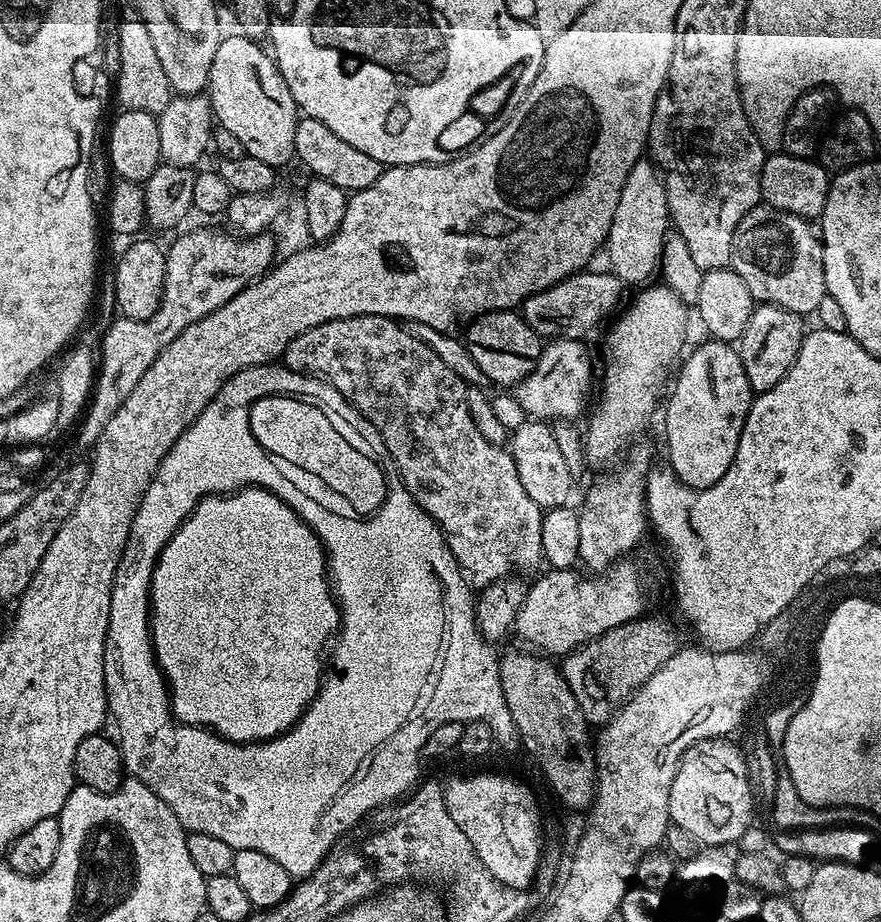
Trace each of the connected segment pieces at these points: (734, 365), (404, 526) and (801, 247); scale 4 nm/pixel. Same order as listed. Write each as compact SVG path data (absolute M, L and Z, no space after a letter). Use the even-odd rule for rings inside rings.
M705 339L701 348L687 353L671 385L672 397L664 412L664 440L668 443L668 460L672 472L691 488L709 488L730 470L742 426L754 399L740 353L731 343ZM680 372L680 377L679 376Z
M273 362L273 363L270 363L270 364L258 364L258 365L256 365L256 366L250 366L250 367L249 367L249 368L243 368L243 369L242 369L242 370L238 370L238 372L237 372L237 373L236 373L236 374L234 374L234 375L233 375L233 376L232 376L232 378L231 378L231 381L230 381L230 382L225 382L225 383L224 383L224 384L223 384L223 386L221 386L221 388L220 388L220 389L219 389L219 390L218 390L218 394L214 394L214 398L213 398L213 399L212 399L212 401L210 401L210 403L208 403L208 404L207 404L207 405L206 405L206 407L204 407L204 409L203 409L203 410L202 410L202 412L201 412L201 413L200 413L200 414L198 414L198 418L194 418L194 422L193 422L193 423L192 423L192 426L191 426L191 429L190 429L190 430L189 430L189 431L186 431L186 432L184 432L184 433L183 433L183 434L182 434L182 435L180 435L180 436L179 436L179 438L177 438L177 440L176 440L176 441L175 441L175 442L174 442L174 446L173 446L173 447L172 447L172 448L171 448L171 450L169 450L169 452L168 452L168 453L167 453L167 454L166 454L166 458L162 458L162 462L161 462L161 463L160 463L160 467L159 467L159 469L158 469L158 470L157 470L157 472L156 472L156 473L155 473L155 474L154 474L154 478L153 478L153 479L152 479L152 486L151 486L151 487L150 487L150 488L148 488L148 489L147 489L147 490L146 490L146 494L145 494L145 495L144 495L144 497L143 497L143 498L142 498L142 502L141 502L141 503L140 503L140 505L139 505L139 506L138 506L138 510L137 510L137 511L136 511L136 513L135 513L135 514L134 514L134 522L133 522L133 523L132 523L132 525L131 525L131 526L130 526L130 534L129 534L129 535L128 535L128 537L127 537L127 538L126 538L126 546L125 546L125 547L124 547L124 549L123 549L123 550L122 550L122 554L121 554L121 555L120 555L120 561L119 561L119 562L118 562L118 566L117 566L117 567L116 567L116 573L114 573L114 575L113 575L113 576L112 576L112 593L111 593L111 594L110 594L110 622L109 622L109 623L108 623L108 629L107 629L107 630L106 630L106 646L105 646L105 647L104 647L104 689L105 689L105 690L106 690L106 698L107 698L107 699L108 699L108 715L109 715L109 717L110 717L110 720L111 720L111 723L113 723L113 722L114 722L114 723L116 723L116 732L115 732L115 731L114 731L114 736L115 736L115 739L116 739L116 740L117 740L117 741L118 741L118 743L119 743L119 745L120 745L120 756L121 756L121 757L122 757L122 758L123 758L123 760L124 760L124 771L125 771L125 773L127 773L127 775L128 775L128 776L129 776L129 777L131 777L131 779L133 779L133 780L137 780L137 781L138 781L138 782L142 782L142 783L143 783L143 784L144 784L144 785L145 785L145 786L147 786L147 787L148 787L148 788L149 788L149 789L150 789L150 790L154 790L154 794L158 794L158 798L162 798L162 802L166 802L166 806L170 806L170 810L174 810L174 818L178 818L178 822L179 822L179 823L180 823L180 824L181 824L181 825L182 825L182 827L183 827L183 828L184 828L184 831L185 831L185 833L189 833L189 832L197 832L197 833L198 833L198 834L211 834L211 836L213 836L213 838L219 838L219 839L220 839L220 841L222 841L222 842L226 842L226 846L230 846L230 847L231 847L231 848L235 848L235 849L236 849L236 850L259 850L259 851L260 851L260 853L261 853L261 854L267 854L267 856L269 856L269 857L270 857L270 858L274 858L274 862L278 862L278 863L280 863L280 864L281 864L281 866L283 866L283 868L285 868L285 869L286 869L286 871L287 871L287 872L288 872L288 873L289 873L289 874L290 874L290 875L292 875L292 876L293 876L293 877L294 877L294 878L305 878L305 877L308 877L308 876L309 876L309 875L311 875L311 874L312 874L312 872L313 872L313 871L315 871L315 869L316 869L316 868L317 868L317 867L319 867L319 865L320 865L320 864L321 864L321 863L323 863L323 862L324 862L324 856L325 856L325 855L327 855L327 853L328 853L328 852L329 852L329 851L331 851L331 849L332 849L332 847L333 847L333 845L335 845L335 844L336 844L336 843L337 843L337 841L339 841L339 840L340 840L340 839L341 839L341 838L339 838L339 836L340 836L340 835L342 835L342 834L343 834L343 832L344 832L344 831L346 831L346 830L347 830L347 828L352 828L352 827L354 827L354 826L355 826L355 824L356 824L356 823L358 823L358 822L359 822L359 820L360 820L360 819L362 819L362 818L363 818L363 816L364 816L364 815L366 815L366 814L367 814L367 812L372 812L372 811L374 811L374 810L375 810L375 808L380 808L380 807L382 807L382 806L383 806L383 804L388 804L388 803L390 803L390 802L391 802L391 800L396 800L396 799L397 799L397 800L396 800L396 801L399 801L399 800L400 800L400 799L401 799L401 797L403 797L403 796L404 796L404 795L405 795L405 793L407 793L407 792L408 792L408 791L409 791L409 789L411 789L411 788L412 788L412 787L413 787L413 785L415 785L415 784L416 784L416 783L417 783L417 780L416 780L416 772L415 772L415 770L414 770L414 769L412 769L412 768L404 768L404 764L412 764L412 763L414 763L414 762L415 762L415 760L416 760L416 755L417 755L417 756L418 756L418 757L419 757L419 756L420 756L420 755L421 755L421 753L423 753L423 751L424 751L424 743L425 743L425 742L426 742L426 738L430 738L430 734L434 734L434 730L435 730L435 729L436 729L436 727L437 727L437 726L439 726L439 724L463 724L463 725L466 725L466 724L468 724L468 723L470 723L470 721L471 721L471 720L486 720L486 721L489 721L489 722L497 722L497 721L496 721L496 720L498 720L498 719L500 719L500 718L501 718L501 717L502 717L502 718L504 718L504 717L505 717L505 714L506 714L506 709L505 709L505 707L504 707L504 695L503 695L503 694L502 694L502 684L501 684L501 682L500 682L500 660L499 660L499 659L498 659L498 656L495 656L495 654L494 654L494 653L492 653L492 648L493 648L493 645L492 645L492 644L491 644L491 643L489 643L489 641L487 641L487 640L485 640L485 639L484 639L484 637L483 637L483 636L481 636L481 635L480 635L480 633L479 633L479 632L477 632L477 630L476 630L476 605L475 605L475 603L474 603L474 592L473 592L473 589L472 589L472 588L471 588L471 587L470 587L470 585L469 585L469 583L468 583L468 581L466 581L466 580L465 580L465 579L464 579L464 576L463 576L463 574L462 574L462 573L461 573L461 572L460 572L460 568L459 568L459 566L458 566L458 565L457 565L457 564L456 564L456 560L455 560L455 556L454 556L454 554L452 554L452 553L451 553L451 550L450 550L450 546L449 546L449 545L448 545L448 543L446 543L446 541L444 541L444 531L443 531L443 530L441 530L441 528L440 528L440 527L439 527L439 526L438 526L438 525L437 525L437 524L435 524L435 523L434 523L434 522L433 522L433 520L432 520L432 519L431 519L431 518L430 518L430 514L426 514L426 513L425 513L425 512L424 512L424 511L422 511L422 509L420 509L420 507L419 507L419 506L418 506L418 502L414 502L414 498L413 498L413 497L412 497L412 495L410 495L410 494L409 494L409 492L408 492L408 491L406 491L406 489L405 489L405 488L403 488L403 486L392 486L392 487L389 487L389 489L388 489L388 493L387 493L387 494L386 494L386 498L385 498L385 499L384 499L384 501L383 501L383 502L382 502L382 506L381 506L381 507L380 507L380 509L378 509L378 510L377 510L377 512L373 512L373 513L372 513L372 515L371 515L371 516L369 516L369 517L367 517L367 518L361 518L361 519L359 519L359 520L355 520L355 519L354 519L354 518L342 518L342 517L341 517L341 516L339 516L339 515L338 515L338 514L334 514L334 513L333 513L333 512L331 512L331 511L330 511L330 510L321 510L321 509L320 509L320 508L316 508L316 506L315 506L315 505L314 505L314 504L311 504L311 502L310 502L310 501L308 501L308 499L307 499L307 498L306 498L306 494L301 494L301 493L298 493L298 492L295 492L295 490L293 490L293 488L292 488L292 487L291 487L291 486L289 486L289 485L288 485L288 479L287 479L287 477L286 477L286 476L285 476L285 474L284 474L284 473L283 473L283 472L281 472L281 471L280 471L280 470L278 470L278 469L275 469L275 468L274 468L274 465L273 465L273 464L271 464L271 463L270 463L270 462L269 462L269 460L268 460L268 459L266 459L266 450L265 450L265 449L264 449L264 448L263 448L263 447L262 447L262 445L261 445L261 444L259 444L259 442L257 442L257 441L256 441L256 439L255 439L255 438L254 438L254 434L253 434L253 433L252 433L252 431L251 431L251 430L250 430L250 422L249 422L249 421L248 421L248 410L249 410L249 408L251 408L251 407L252 407L252 403L253 403L253 402L254 402L254 401L256 401L256 400L261 400L261 398L263 398L263 396L295 396L295 397L296 397L296 399L298 399L298 400L307 400L307 401L308 401L308 403L310 403L310 404L313 404L313 405L314 405L314 406L318 406L318 410L322 410L322 411L323 411L323 412L324 412L324 413L325 413L325 414L326 414L326 418L330 418L330 422L334 422L334 426L335 426L335 427L336 427L336 428L337 428L337 429L338 429L338 431L339 431L339 432L340 432L340 433L341 433L341 434L343 434L343 435L344 435L344 436L345 436L345 437L346 437L346 438L350 438L350 439L356 439L356 445L357 445L357 446L358 446L358 450L362 450L362 454L366 454L366 455L367 455L367 456L369 456L369 457L370 457L370 458L374 458L374 462L375 462L375 463L376 463L376 464L379 464L379 465L380 465L380 467L381 467L381 468L383 468L383 469L385 469L385 470L388 470L388 469L391 469L391 468L392 468L392 467L393 467L393 463L392 463L392 459L391 459L391 458L390 458L390 454L389 454L389 453L388 453L388 451L387 451L387 450L386 450L386 442L382 442L382 438L381 438L381 437L380 437L380 435L379 435L379 434L378 434L378 430L377 430L377 429L376 429L376 427L375 427L375 426L374 426L374 422L370 422L370 421L369 421L369 420L368 420L368 419L367 419L367 418L366 418L366 417L365 417L365 416L364 416L364 415L363 415L363 414L361 414L361 413L360 413L360 411L358 411L358 410L357 410L357 408L355 408L355 407L354 407L354 405L353 405L353 404L352 404L352 403L350 403L350 401L349 401L349 400L348 400L348 399L347 399L347 398L345 398L345 397L344 397L344 396L343 396L343 394L341 394L341 393L340 393L340 392L339 392L339 391L338 391L338 390L334 390L334 386L330 386L330 385L329 385L329 384L328 384L328 383L326 383L326 382L325 382L325 381L324 381L324 380L322 380L322 379L320 379L320 377L319 377L319 376L309 376L309 375L308 375L308 373L306 373L306 372L295 372L295 371L294 371L294 370L290 370L290 369L289 369L289 368L287 368L287 366L286 366L286 365L284 365L284 364L283 364L283 362ZM356 428L361 428L361 430L362 430L362 431L364 431L364 432L360 432L360 433L358 433L358 432L356 432ZM249 486L251 486L251 487L254 487L254 488L264 488L264 489L266 489L266 491L268 491L268 492L273 492L273 493L274 493L274 495L275 495L275 496L277 496L277 498L279 498L279 499L280 499L280 500L284 500L284 501L286 501L286 502L287 502L287 503L288 503L288 504L289 504L289 505L290 505L290 507L292 507L292 508L293 508L293 509L294 509L294 511L295 511L295 512L297 512L297 514L298 514L298 515L300 515L300 516L301 516L301 517L302 517L302 519L304 519L304 521L305 521L305 522L306 522L306 523L307 523L307 524L308 524L308 525L309 525L309 526L310 526L310 530L314 530L314 534L315 534L315 535L316 535L316 536L317 536L317 537L318 537L318 539L320 539L320 543L321 543L321 544L323 544L323 545L324 545L324 554L325 554L325 557L326 557L326 565L327 565L327 567L328 567L328 571L329 571L329 573L330 573L330 584L331 584L331 587L332 587L332 588L333 588L333 589L334 589L334 595L335 595L335 597L336 597L336 599L337 599L337 601L338 601L338 607L339 607L339 610L340 610L340 626L339 626L339 629L338 629L338 631L337 631L337 633L336 633L336 635L335 635L335 637L334 637L334 643L333 643L333 644L332 644L332 645L331 645L331 648L330 648L330 671L329 671L329 672L328 672L328 673L327 673L327 675L325 675L325 676L324 676L324 677L323 677L323 679L321 679L321 681L320 681L320 689L319 689L319 690L318 690L318 691L316 691L316 697L314 697L314 698L313 698L313 699L312 699L312 704L311 704L311 705L309 705L309 707L308 707L308 709L306 709L306 710L305 710L305 711L304 711L304 713L302 713L302 714L301 714L301 715L300 715L300 720L299 720L299 722L297 722L297 724L295 724L295 726L294 726L294 727L292 727L292 728L290 728L290 729L288 729L288 731L287 731L287 732L283 732L283 734L281 734L281 736L275 736L275 738L273 738L273 740L262 740L262 741L260 741L260 743L258 743L258 744L235 744L235 743L234 743L234 742L230 742L230 741L229 741L229 740L224 740L224 739L222 739L222 738L221 738L221 736L217 736L217 735L216 735L216 733L214 733L214 732L209 732L209 731L208 731L208 729L206 729L206 728L195 728L195 727L194 727L194 726L190 726L190 725L189 725L189 724L182 724L182 723L180 723L180 721L179 721L179 720L177 720L177 719L176 719L176 717L175 717L175 716L173 716L173 715L172 715L172 710L171 710L171 707L170 707L170 701L169 701L169 698L168 698L168 685L167 685L167 684L165 684L165 682L164 682L164 676L163 676L163 675L161 675L161 673L160 673L160 668L159 668L159 667L157 667L157 665L156 665L156 661L155 661L155 653L154 653L154 652L153 652L153 650L152 650L152 634L151 634L151 631L150 631L150 593L151 593L151 590L152 590L152 568L153 568L153 566L155 566L155 565L156 565L156 560L157 560L157 558L158 558L158 557L159 557L159 556L160 556L160 552L161 552L161 551L162 551L162 549L164 549L164 547L165 547L165 546L166 546L166 542L170 542L170 538L171 538L171 537L172 537L172 536L173 536L173 535L174 535L174 534L175 534L175 532L176 532L176 531L178 531L178 529L179 529L179 528L180 528L180 527L181 527L181 526L182 526L182 522L183 522L183 521L184 521L184 520L185 520L185 519L186 519L186 518L187 518L187 517L188 517L188 515L189 515L189 514L190 514L190 513L192 513L192 512L193 512L193 511L194 511L194 509L195 509L195 508L196 508L196 504L197 504L197 503L198 503L198 502L199 502L199 500L202 500L202 499L204 499L204 497L205 497L205 496L210 496L210 495L213 495L213 494L227 494L227 493L230 493L230 492L235 492L235 491L237 491L237 490L239 490L239 489L241 489L241 488L246 488L246 487L249 487Z
M772 214L769 220L755 220L741 224L736 232L730 265L732 271L742 278L742 282L746 282L746 290L750 290L757 305L773 304L801 318L807 317L807 312L815 313L822 298L828 295L824 273L824 242L820 239L819 231L809 221L787 214Z

